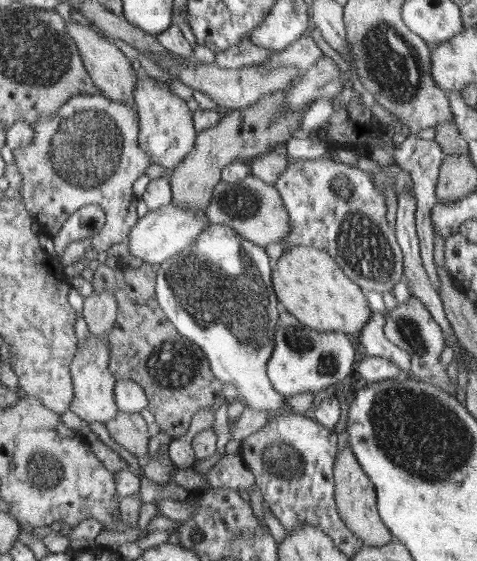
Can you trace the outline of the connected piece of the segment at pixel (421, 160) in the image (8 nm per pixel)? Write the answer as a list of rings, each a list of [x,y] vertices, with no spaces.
[[[412,134],[410,137],[406,137],[405,140],[392,151],[394,155],[394,163],[400,165],[402,169],[408,170],[414,180],[414,195],[417,198],[417,232],[419,233],[419,240],[421,241],[421,256],[423,257],[423,264],[427,269],[430,281],[436,289],[436,294],[440,291],[440,279],[437,274],[436,261],[434,261],[434,233],[433,220],[431,219],[431,213],[436,205],[436,183],[439,173],[439,165],[443,162],[444,153],[442,148],[436,140],[424,140]]]

